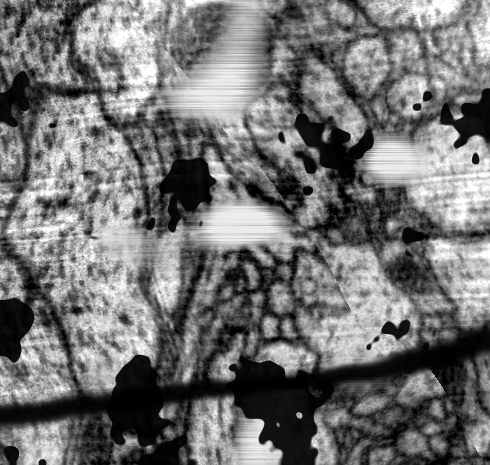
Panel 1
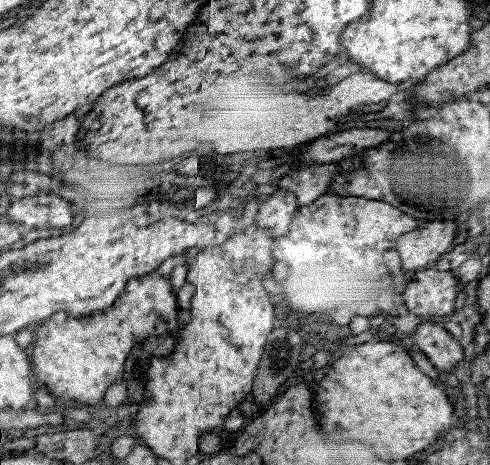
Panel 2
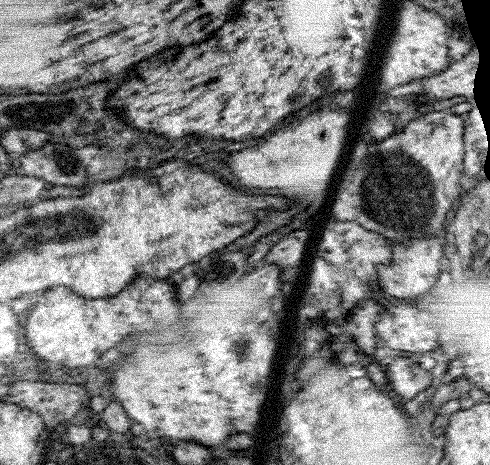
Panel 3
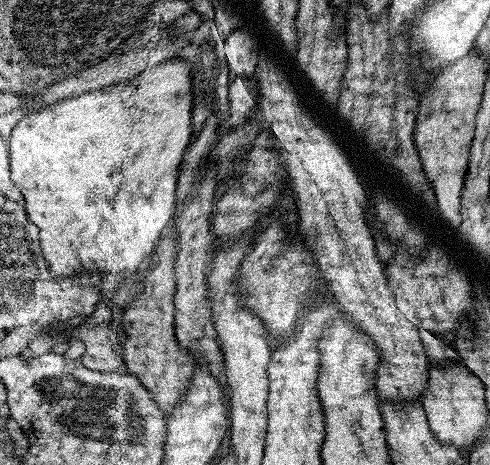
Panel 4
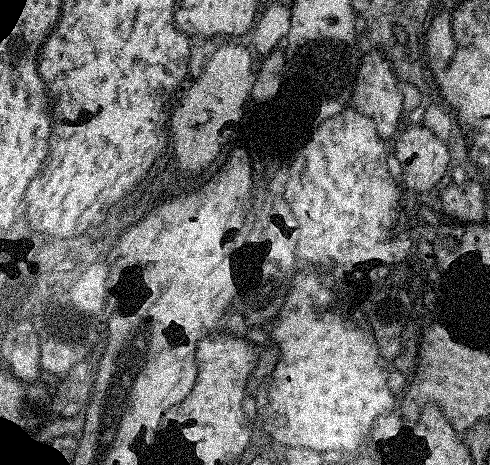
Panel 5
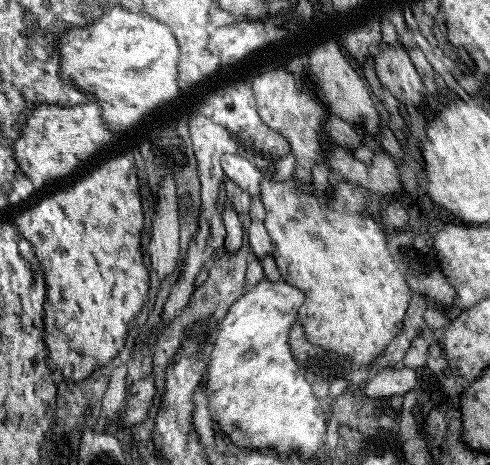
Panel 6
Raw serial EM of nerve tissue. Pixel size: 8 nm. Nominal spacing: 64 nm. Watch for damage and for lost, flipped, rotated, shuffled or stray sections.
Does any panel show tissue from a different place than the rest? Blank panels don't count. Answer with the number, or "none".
4

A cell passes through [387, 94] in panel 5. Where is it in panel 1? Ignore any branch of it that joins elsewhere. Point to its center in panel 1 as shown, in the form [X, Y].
[319, 86]

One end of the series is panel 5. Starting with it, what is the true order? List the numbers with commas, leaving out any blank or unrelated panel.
5, 3, 2, 1, 6

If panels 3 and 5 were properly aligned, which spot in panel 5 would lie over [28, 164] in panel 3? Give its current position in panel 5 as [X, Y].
[57, 364]

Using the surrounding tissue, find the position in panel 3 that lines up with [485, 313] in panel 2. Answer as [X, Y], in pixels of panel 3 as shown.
[467, 352]

